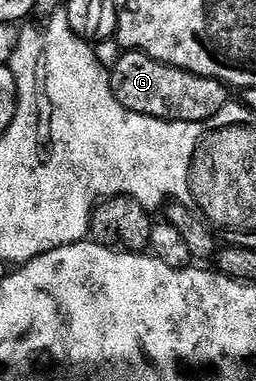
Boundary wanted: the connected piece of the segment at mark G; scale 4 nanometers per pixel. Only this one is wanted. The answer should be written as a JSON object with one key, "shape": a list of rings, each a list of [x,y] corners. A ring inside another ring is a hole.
{"shape":[[[127,50],[110,67],[111,90],[127,110],[147,114],[150,118],[165,118],[180,122],[203,122],[225,108],[229,101],[229,87],[218,78],[206,78],[162,62],[142,50]]]}

